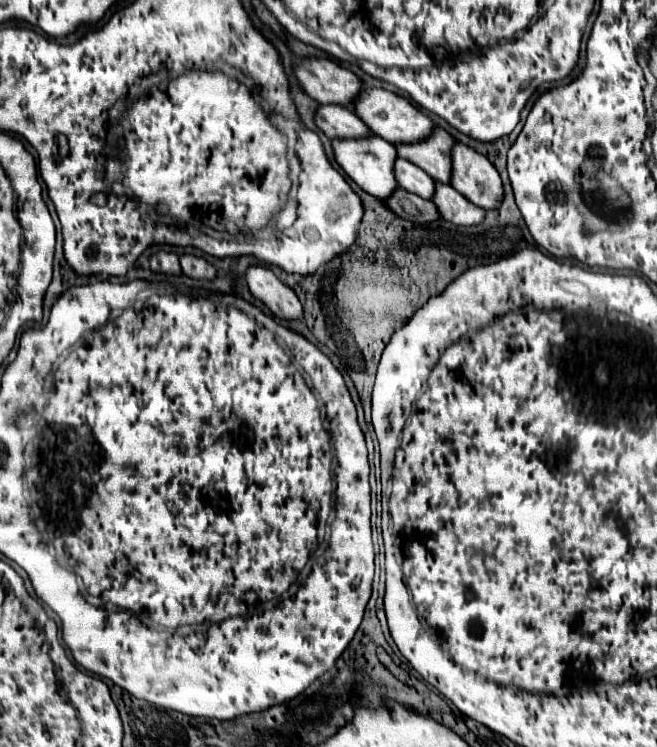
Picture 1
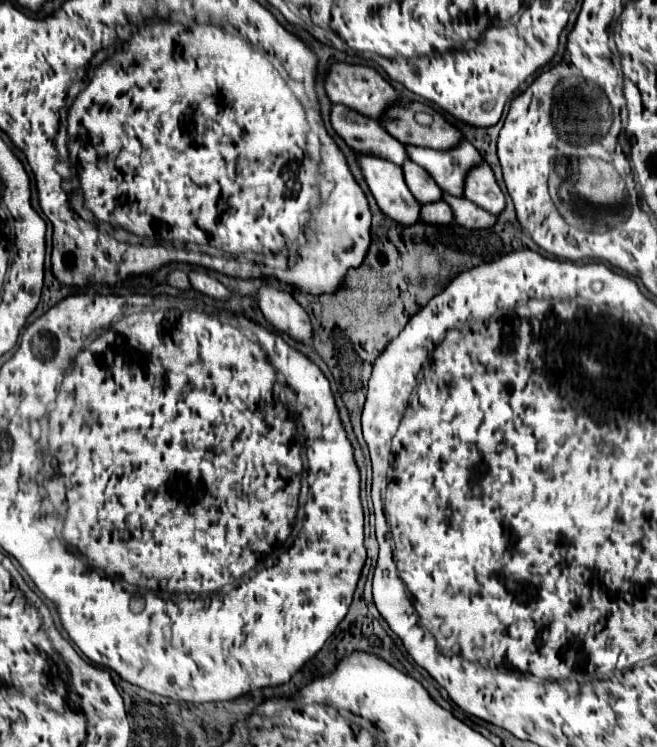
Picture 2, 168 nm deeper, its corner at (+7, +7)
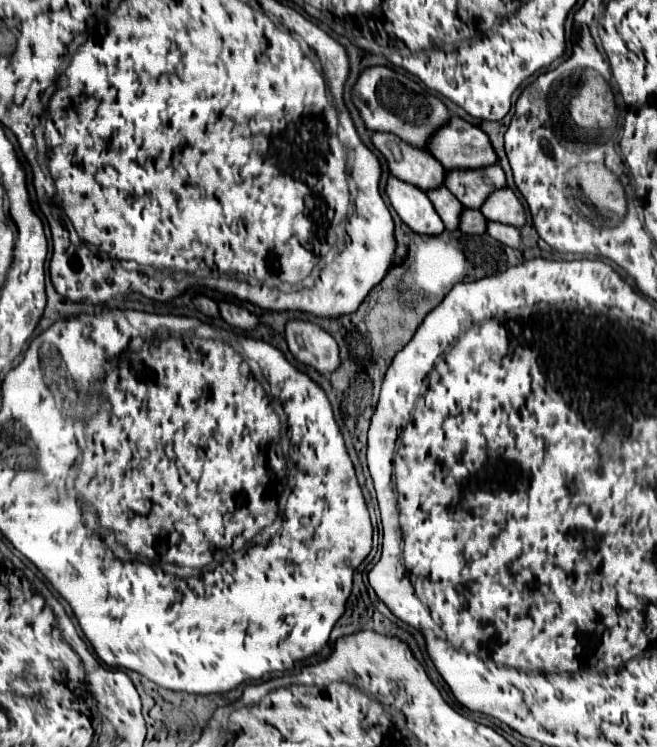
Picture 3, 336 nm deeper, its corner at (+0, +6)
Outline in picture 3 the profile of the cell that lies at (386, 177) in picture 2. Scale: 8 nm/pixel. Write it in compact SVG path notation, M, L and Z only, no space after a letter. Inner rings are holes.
M390 175L386 185L386 195L394 211L412 231L422 235L440 235L444 231L440 215L430 205L428 195L418 187L398 181L394 175Z

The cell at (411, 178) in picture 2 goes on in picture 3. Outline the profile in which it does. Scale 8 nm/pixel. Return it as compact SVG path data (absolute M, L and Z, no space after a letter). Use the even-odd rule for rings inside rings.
M442 185L442 189L434 189L434 193L426 193L426 195L430 197L438 215L442 217L446 229L456 231L458 223L460 223L460 215L464 211L464 205L444 185Z

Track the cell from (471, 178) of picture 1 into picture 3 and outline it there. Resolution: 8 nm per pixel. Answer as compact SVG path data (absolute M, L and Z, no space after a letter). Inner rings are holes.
M500 189L494 191L486 203L482 205L482 215L488 221L496 221L496 223L504 223L504 225L512 225L516 229L526 225L526 215L524 215L524 207L520 203L520 199L514 195L512 189Z

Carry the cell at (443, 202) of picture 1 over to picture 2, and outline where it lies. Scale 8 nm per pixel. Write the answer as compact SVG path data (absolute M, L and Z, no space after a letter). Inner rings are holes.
M443 192L443 200L451 206L455 222L463 228L491 228L497 220L497 216L475 206L467 198L457 198L457 196L451 196L449 192Z

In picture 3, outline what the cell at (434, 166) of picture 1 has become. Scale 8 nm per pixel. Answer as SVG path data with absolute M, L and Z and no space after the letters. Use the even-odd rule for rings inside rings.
M490 165L474 171L450 171L446 187L466 209L480 209L490 193L506 189L506 175L500 165Z

